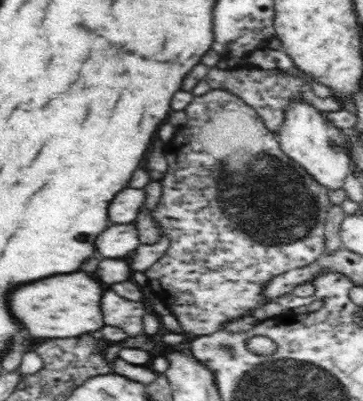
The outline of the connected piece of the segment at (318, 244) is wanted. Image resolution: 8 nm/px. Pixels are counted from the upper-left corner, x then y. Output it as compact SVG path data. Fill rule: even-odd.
M212 89L204 95L193 96L184 111L187 114L187 121L178 130L179 138L185 142L183 144L184 160L176 158L176 152L174 156L168 158L168 170L159 180L162 185L162 195L158 204L150 212L154 222L157 222L156 226L159 228L161 236L168 238L169 246L164 255L143 273L147 276L147 286L152 288L152 290L146 290L147 294L156 294L164 300L169 312L178 318L182 332L206 336L218 332L225 322L233 321L245 314L250 314L255 308L263 307L268 300L267 294L265 294L267 287L274 278L289 270L308 266L324 254L326 250L324 225L331 204L328 200L329 190L327 187L316 182L303 166L292 161L281 150L275 132L268 130L260 115L240 97L228 91Z

